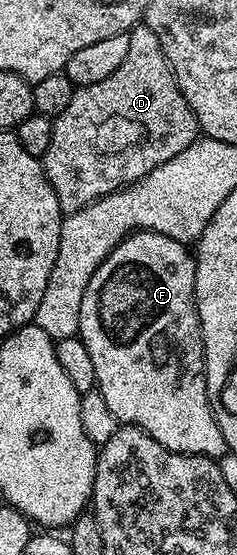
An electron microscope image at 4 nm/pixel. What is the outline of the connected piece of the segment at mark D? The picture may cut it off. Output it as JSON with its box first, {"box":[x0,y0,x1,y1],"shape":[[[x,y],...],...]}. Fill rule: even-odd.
{"box":[43,24,199,215],"shape":[[[138,24],[128,31],[128,35],[131,44],[123,64],[119,64],[119,68],[115,68],[115,72],[104,80],[76,87],[71,104],[67,104],[67,109],[53,119],[51,148],[47,148],[43,165],[47,180],[59,200],[62,215],[74,214],[103,196],[138,182],[159,168],[159,164],[167,164],[171,156],[179,156],[183,148],[196,142],[199,137],[197,118],[179,88],[167,56],[163,56],[163,48],[159,48],[155,32],[151,32],[147,25]]]}

